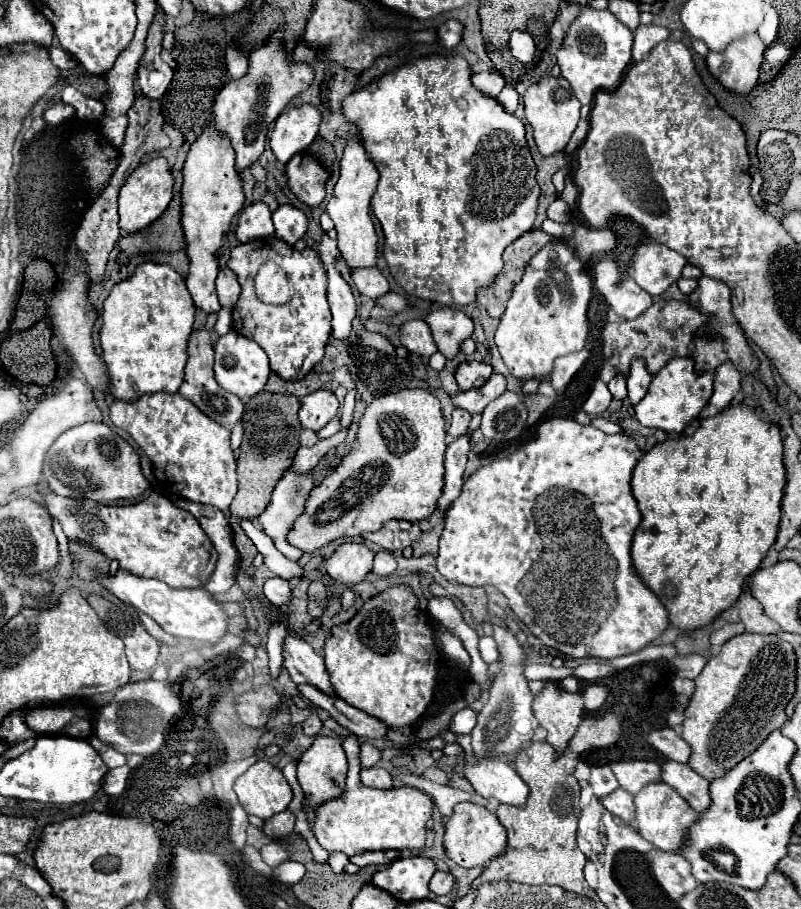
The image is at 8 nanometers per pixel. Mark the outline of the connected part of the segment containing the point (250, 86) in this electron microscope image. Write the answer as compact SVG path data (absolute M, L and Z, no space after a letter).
M274 32L266 46L254 50L248 56L250 58L248 74L240 80L228 82L218 94L214 104L214 128L230 140L236 152L236 172L246 170L262 156L266 134L272 122L278 118L282 108L292 100L292 96L300 94L312 84L312 66L292 62L292 58L284 52L282 44L276 44L276 38L280 36L282 36L280 32Z

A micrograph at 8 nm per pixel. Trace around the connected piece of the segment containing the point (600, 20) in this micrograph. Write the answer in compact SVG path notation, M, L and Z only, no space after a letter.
M586 8L570 26L568 36L556 52L562 76L570 82L580 104L590 104L596 90L614 90L632 58L632 30L626 28L610 10Z

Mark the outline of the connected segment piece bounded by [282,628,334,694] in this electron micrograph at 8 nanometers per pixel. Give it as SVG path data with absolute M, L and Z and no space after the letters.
M288 628L288 634L284 638L284 668L288 670L292 682L296 684L314 684L322 692L334 694L330 682L328 682L328 672L324 666L324 658L318 656L310 644L306 644L300 634Z

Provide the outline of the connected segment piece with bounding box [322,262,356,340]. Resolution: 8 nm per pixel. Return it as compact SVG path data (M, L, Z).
M324 264L324 270L328 274L328 302L332 310L332 336L338 340L346 340L352 330L352 320L356 318L356 300L350 290L350 284L342 278L342 274L330 266Z

